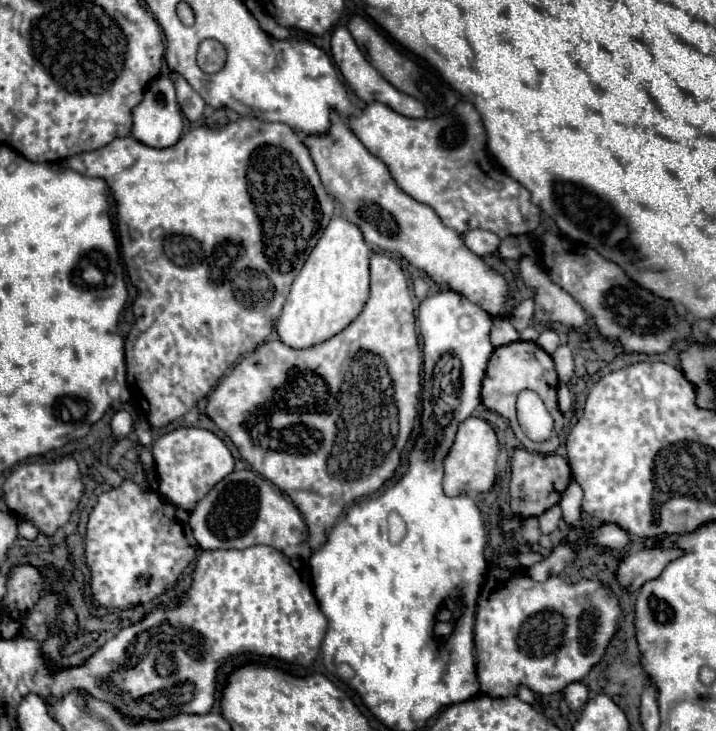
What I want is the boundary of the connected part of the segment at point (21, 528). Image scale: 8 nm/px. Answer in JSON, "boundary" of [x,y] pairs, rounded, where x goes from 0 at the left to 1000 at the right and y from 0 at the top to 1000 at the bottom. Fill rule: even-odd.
{"boundary":[[[28,711],[28,717],[25,717],[25,731],[28,731],[31,736],[36,736],[36,739],[47,739],[47,736],[53,733],[53,725],[47,722],[45,714]]]}

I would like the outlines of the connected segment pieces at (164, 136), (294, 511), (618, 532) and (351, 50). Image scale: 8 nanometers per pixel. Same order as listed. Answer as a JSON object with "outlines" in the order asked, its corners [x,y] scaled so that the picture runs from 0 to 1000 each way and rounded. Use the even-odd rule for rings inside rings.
{"outlines":[[[[223,101],[201,123],[198,140],[184,150],[184,189],[209,202],[237,202],[254,186],[254,153],[246,137],[246,120],[237,101]]],[[[352,643],[324,646],[310,659],[304,659],[291,673],[291,679],[277,687],[274,698],[268,698],[265,722],[277,747],[285,752],[341,752],[363,741],[372,741],[402,763],[416,761],[430,766],[436,758],[436,752],[427,744],[430,722],[411,687],[402,684],[380,659],[369,657],[363,648],[355,648]]],[[[841,717],[841,722],[827,728],[824,741],[832,741],[835,747],[855,750],[855,752],[869,752],[880,741],[880,736],[877,736],[877,728],[869,725],[866,720],[860,720],[860,717]]],[[[469,36],[466,44],[464,44],[464,55],[461,55],[461,63],[464,63],[464,79],[466,85],[472,88],[478,104],[483,107],[483,112],[489,115],[489,120],[497,126],[497,131],[508,140],[534,140],[539,145],[545,145],[547,150],[553,150],[556,156],[561,159],[570,159],[570,161],[592,161],[595,159],[595,148],[575,131],[559,126],[556,120],[550,120],[542,109],[536,109],[525,93],[520,93],[520,88],[508,79],[508,74],[503,71],[503,66],[497,63],[494,52],[489,49],[486,38],[483,36]]]]}

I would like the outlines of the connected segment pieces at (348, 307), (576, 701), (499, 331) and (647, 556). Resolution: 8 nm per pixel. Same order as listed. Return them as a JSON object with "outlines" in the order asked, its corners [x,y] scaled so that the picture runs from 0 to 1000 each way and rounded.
{"outlines":[[[[466,295],[408,386],[394,432],[385,440],[391,465],[408,476],[430,476],[478,454],[514,410],[517,350],[520,342],[508,331],[503,312],[480,295]]],[[[802,933],[802,936],[791,938],[788,958],[793,960],[796,971],[810,971],[821,958],[821,941],[813,933]]],[[[690,435],[690,443],[687,443],[687,471],[696,476],[696,473],[707,473],[707,471],[715,471],[723,465],[723,454],[721,449],[709,440],[709,435]]],[[[913,744],[908,750],[897,750],[891,755],[877,758],[863,777],[863,796],[869,802],[874,802],[877,807],[891,807],[897,799],[902,799],[905,793],[913,793],[925,785],[925,780],[944,763],[950,763],[955,758],[955,752],[941,750],[941,747],[922,747]]]]}

